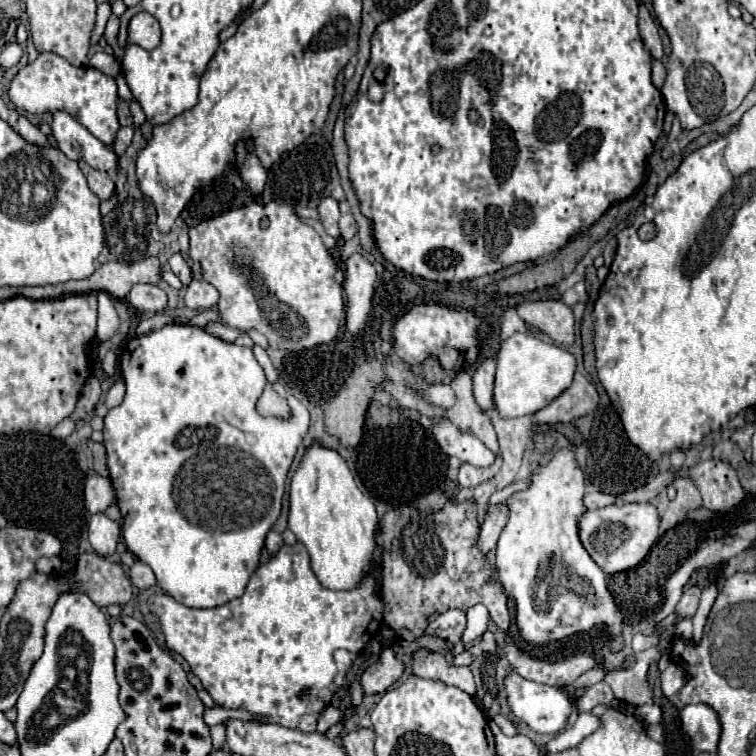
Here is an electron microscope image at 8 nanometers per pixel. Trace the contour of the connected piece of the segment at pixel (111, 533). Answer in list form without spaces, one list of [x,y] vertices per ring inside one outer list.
[[[103,512],[91,516],[91,520],[89,520],[89,540],[91,540],[91,546],[97,554],[101,554],[101,556],[113,554],[115,548],[117,548],[119,534],[121,534],[119,522],[109,520]]]

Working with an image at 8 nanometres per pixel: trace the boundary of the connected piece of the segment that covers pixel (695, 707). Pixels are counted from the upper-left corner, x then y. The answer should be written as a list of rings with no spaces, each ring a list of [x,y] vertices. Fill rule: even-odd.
[[[687,704],[679,712],[679,718],[695,750],[717,752],[721,724],[713,708],[709,708],[707,704]]]

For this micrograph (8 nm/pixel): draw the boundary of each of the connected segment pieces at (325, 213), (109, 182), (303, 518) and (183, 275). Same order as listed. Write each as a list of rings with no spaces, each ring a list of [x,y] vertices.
[[[325,198],[319,204],[319,216],[325,232],[333,238],[339,238],[339,202],[333,198]]]
[[[79,162],[87,182],[89,182],[89,188],[93,190],[93,194],[99,198],[99,200],[109,200],[113,196],[113,190],[115,190],[115,182],[113,178],[107,174],[107,172],[99,172],[95,168],[91,168],[89,164],[85,162]]]
[[[313,444],[301,460],[289,488],[289,530],[307,548],[311,556],[311,568],[325,588],[351,590],[361,584],[361,580],[375,568],[373,554],[377,550],[375,536],[379,532],[379,516],[375,504],[369,494],[359,489],[345,460],[335,450]]]
[[[173,254],[169,260],[169,266],[171,266],[173,274],[177,274],[181,278],[183,286],[187,286],[191,282],[191,270],[189,270],[189,266],[181,254]]]

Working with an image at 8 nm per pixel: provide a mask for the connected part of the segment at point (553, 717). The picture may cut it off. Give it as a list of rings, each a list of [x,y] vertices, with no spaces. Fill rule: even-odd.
[[[515,670],[509,672],[505,678],[505,692],[507,692],[507,706],[511,712],[521,718],[531,730],[539,734],[557,734],[567,726],[567,720],[571,712],[575,710],[575,698],[569,696],[563,686],[549,686],[549,684],[539,684],[533,680],[521,678]]]

